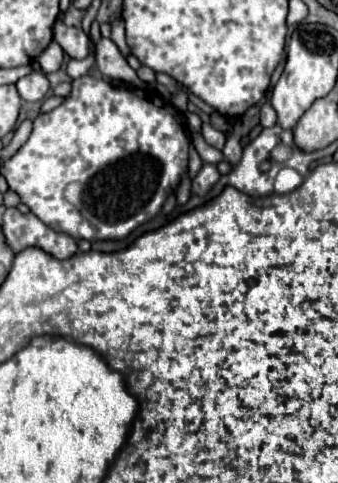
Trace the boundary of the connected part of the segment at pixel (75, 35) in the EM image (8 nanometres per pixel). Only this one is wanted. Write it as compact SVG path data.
M63 19L55 23L55 41L73 59L85 59L89 55L89 37L79 27L67 27Z

